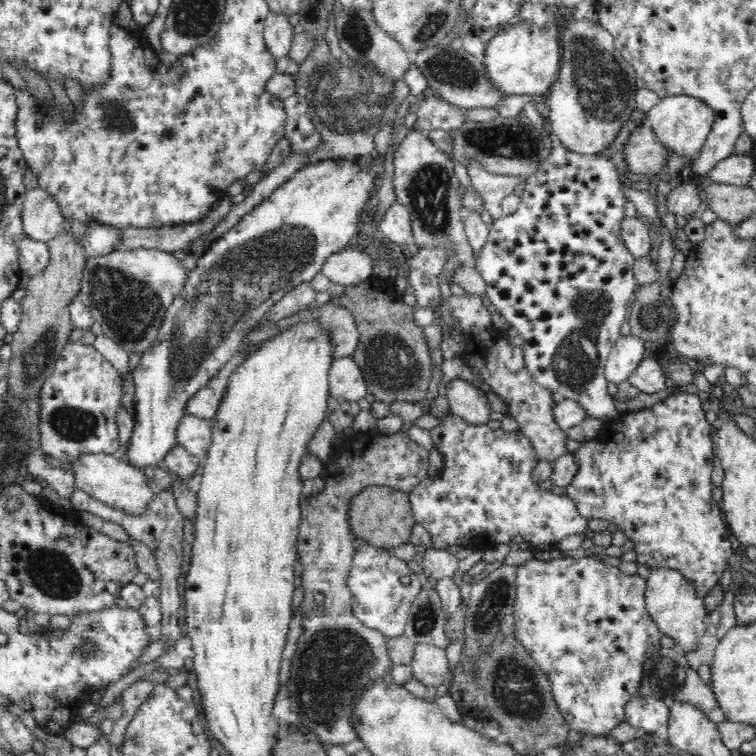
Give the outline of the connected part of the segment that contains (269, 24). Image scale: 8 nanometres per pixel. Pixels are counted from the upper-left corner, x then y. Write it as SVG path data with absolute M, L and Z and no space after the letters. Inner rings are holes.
M271 12L265 23L264 38L270 53L274 56L287 57L294 38L294 27L288 15L282 12Z

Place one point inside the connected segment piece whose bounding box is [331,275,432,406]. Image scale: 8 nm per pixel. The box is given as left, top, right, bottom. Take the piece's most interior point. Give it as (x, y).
(395, 359)

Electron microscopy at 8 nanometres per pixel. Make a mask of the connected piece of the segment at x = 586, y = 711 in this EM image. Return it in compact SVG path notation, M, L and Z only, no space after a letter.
M527 557L527 562L519 566L518 570L518 596L514 602L512 615L514 616L514 635L522 641L522 645L532 654L534 660L540 665L542 671L550 677L552 681L552 693L556 697L559 710L572 730L586 732L592 735L610 735L610 730L616 728L622 721L626 719L626 704L629 704L633 696L638 695L638 690L642 688L642 680L645 674L645 662L658 650L662 650L662 638L666 638L666 633L658 628L658 623L654 621L653 614L649 613L648 605L646 605L646 578L642 578L640 574L624 574L620 568L610 566L606 562L602 562L600 558L561 558L560 560L546 561L536 560Z

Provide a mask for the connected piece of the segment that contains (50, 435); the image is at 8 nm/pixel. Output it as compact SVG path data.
M68 341L54 372L40 390L40 431L44 453L58 461L76 463L86 455L114 455L120 446L118 410L124 398L123 374L94 347Z

